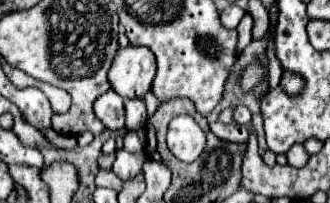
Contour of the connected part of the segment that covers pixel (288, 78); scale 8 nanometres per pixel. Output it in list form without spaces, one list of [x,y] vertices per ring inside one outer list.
[[[291,71],[283,73],[283,77],[281,77],[281,89],[287,95],[295,97],[295,95],[299,95],[299,91],[303,91],[303,87],[305,87],[305,79],[299,73],[291,73]]]

